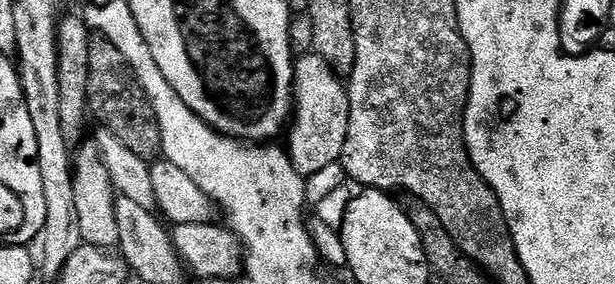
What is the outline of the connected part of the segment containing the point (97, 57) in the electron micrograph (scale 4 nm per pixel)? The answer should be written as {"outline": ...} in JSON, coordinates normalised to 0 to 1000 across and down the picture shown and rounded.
{"outline":[[[163,116],[153,120],[146,144],[146,282],[141,292],[141,342],[150,415],[158,415],[169,458],[193,482],[193,496],[200,496],[200,511],[207,511],[207,525],[213,525],[220,553],[249,567],[263,542],[262,444],[242,363],[239,327],[216,261],[200,187]]]}

